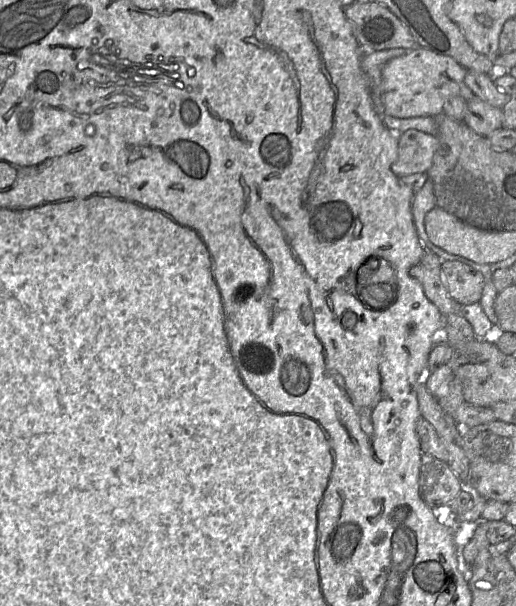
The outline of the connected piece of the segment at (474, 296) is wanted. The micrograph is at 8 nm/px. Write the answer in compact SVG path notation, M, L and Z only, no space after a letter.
M446 260L441 263L441 272L449 296L460 306L480 302L484 289L480 271L461 261Z

